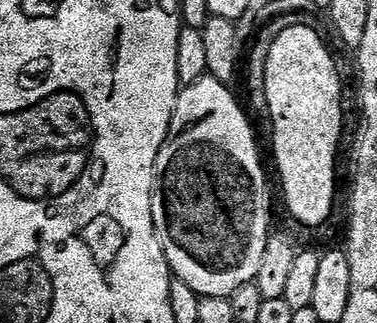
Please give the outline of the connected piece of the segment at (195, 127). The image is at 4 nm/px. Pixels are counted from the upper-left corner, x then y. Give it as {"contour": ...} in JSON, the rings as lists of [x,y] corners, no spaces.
{"contour":[[[207,77],[187,83],[179,90],[174,116],[158,154],[156,187],[161,197],[152,201],[154,228],[173,278],[190,286],[198,296],[225,299],[236,293],[240,285],[257,280],[260,261],[272,234],[270,187],[258,156],[258,143],[249,117],[228,88],[225,82]]]}

